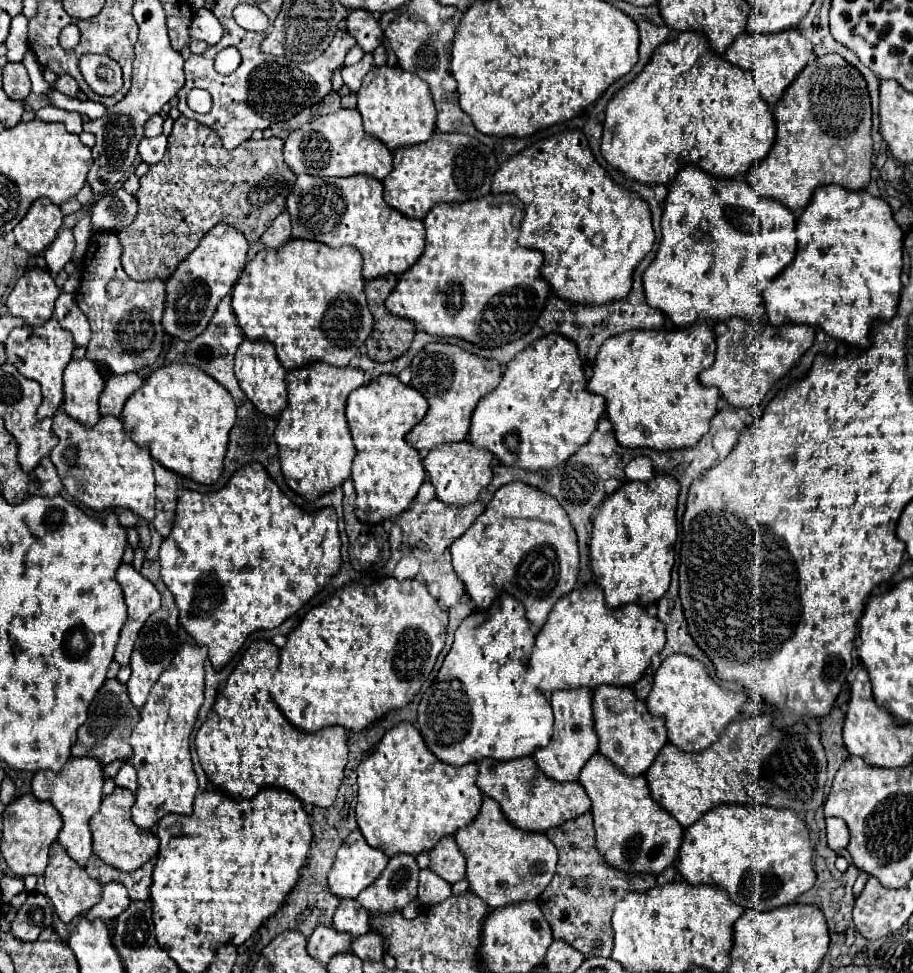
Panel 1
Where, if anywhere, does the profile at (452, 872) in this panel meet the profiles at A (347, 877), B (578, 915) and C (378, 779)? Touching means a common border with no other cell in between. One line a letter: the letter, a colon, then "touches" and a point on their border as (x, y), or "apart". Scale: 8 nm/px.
A: apart
B: apart
C: touches (439, 840)

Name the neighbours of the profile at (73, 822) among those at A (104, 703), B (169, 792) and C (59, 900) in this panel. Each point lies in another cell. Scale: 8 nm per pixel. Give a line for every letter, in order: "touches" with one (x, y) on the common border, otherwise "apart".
A: touches (89, 757)
B: apart
C: touches (69, 854)

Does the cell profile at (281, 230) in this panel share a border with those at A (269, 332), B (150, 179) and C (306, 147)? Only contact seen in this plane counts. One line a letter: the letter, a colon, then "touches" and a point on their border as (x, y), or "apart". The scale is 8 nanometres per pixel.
A: touches (280, 247)
B: touches (270, 223)
C: apart

